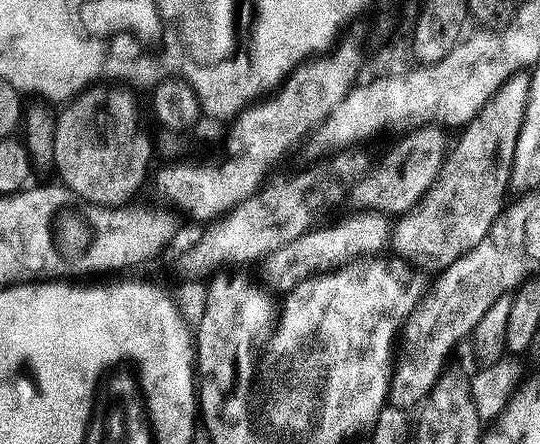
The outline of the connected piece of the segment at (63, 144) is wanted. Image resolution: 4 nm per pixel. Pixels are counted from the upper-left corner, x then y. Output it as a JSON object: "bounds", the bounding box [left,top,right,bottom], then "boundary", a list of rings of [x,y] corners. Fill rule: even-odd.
{"bounds":[53,85,150,207],"boundary":[[[91,85],[81,93],[74,96],[65,104],[66,107],[57,116],[55,129],[54,129],[54,162],[53,164],[58,167],[58,173],[62,177],[61,182],[65,184],[69,190],[78,195],[82,199],[86,199],[89,203],[101,205],[104,207],[120,207],[131,202],[130,199],[142,187],[142,182],[146,179],[146,170],[150,167],[150,135],[142,128],[142,119],[138,116],[138,99],[134,95],[133,90],[127,89],[122,85]]]}

